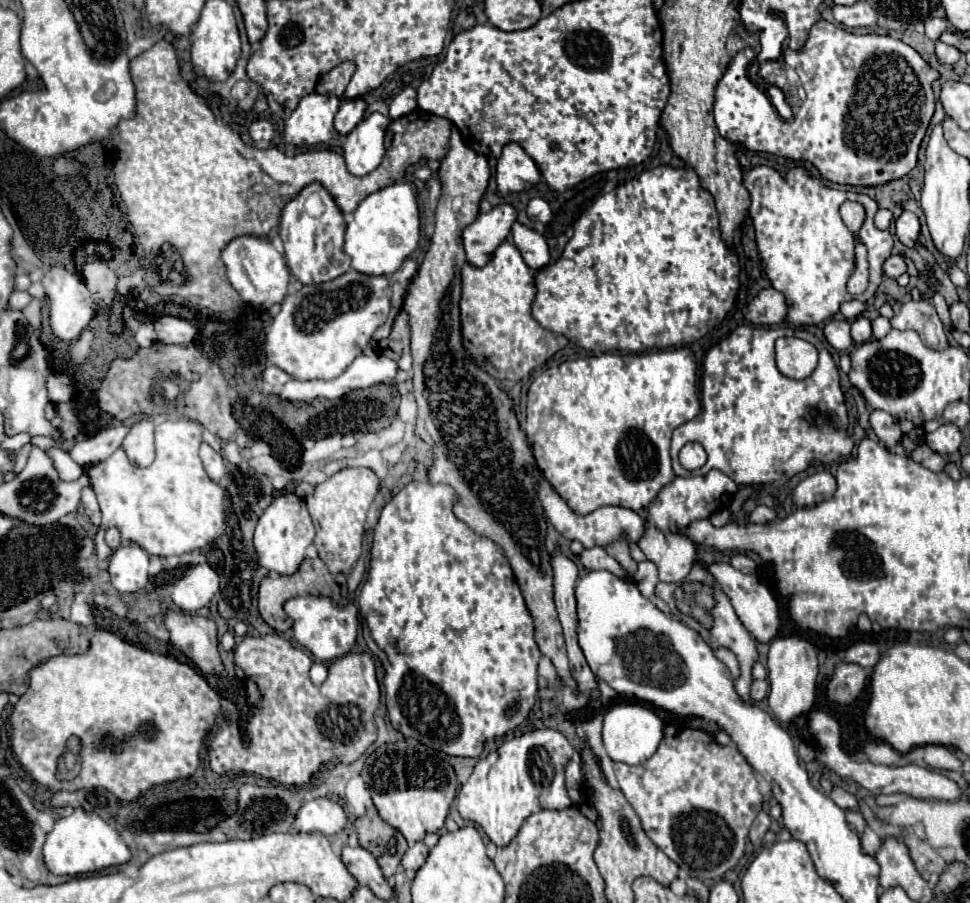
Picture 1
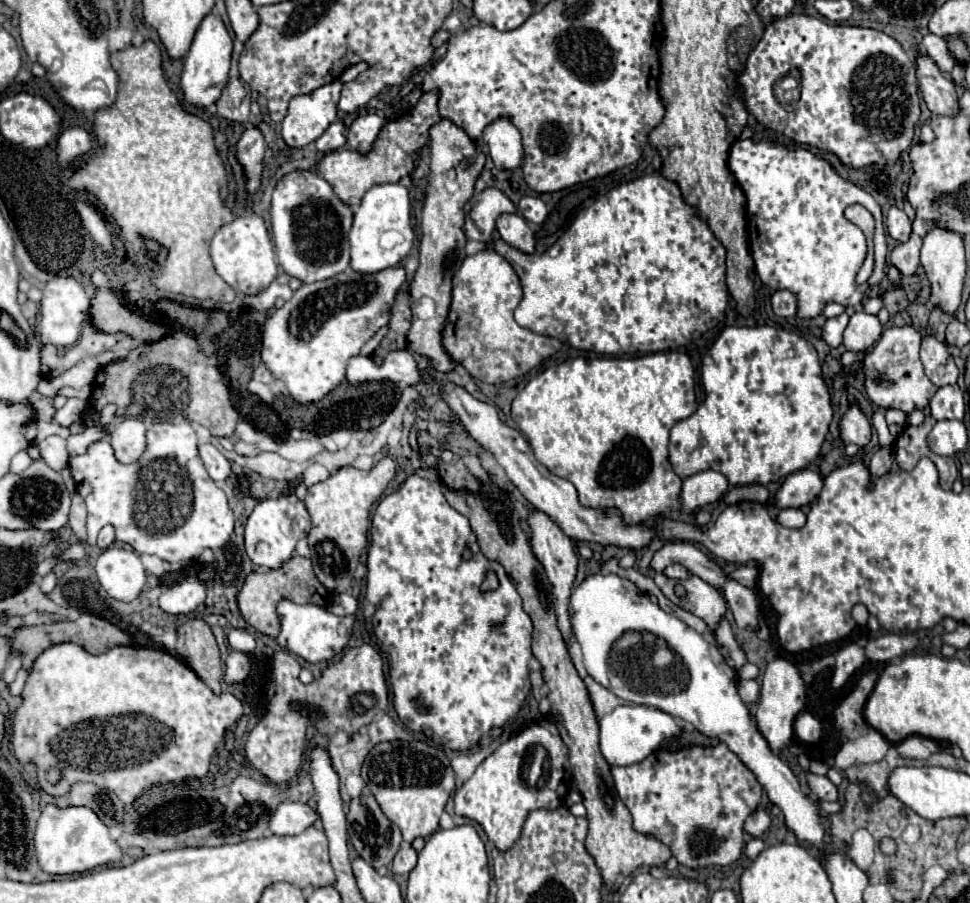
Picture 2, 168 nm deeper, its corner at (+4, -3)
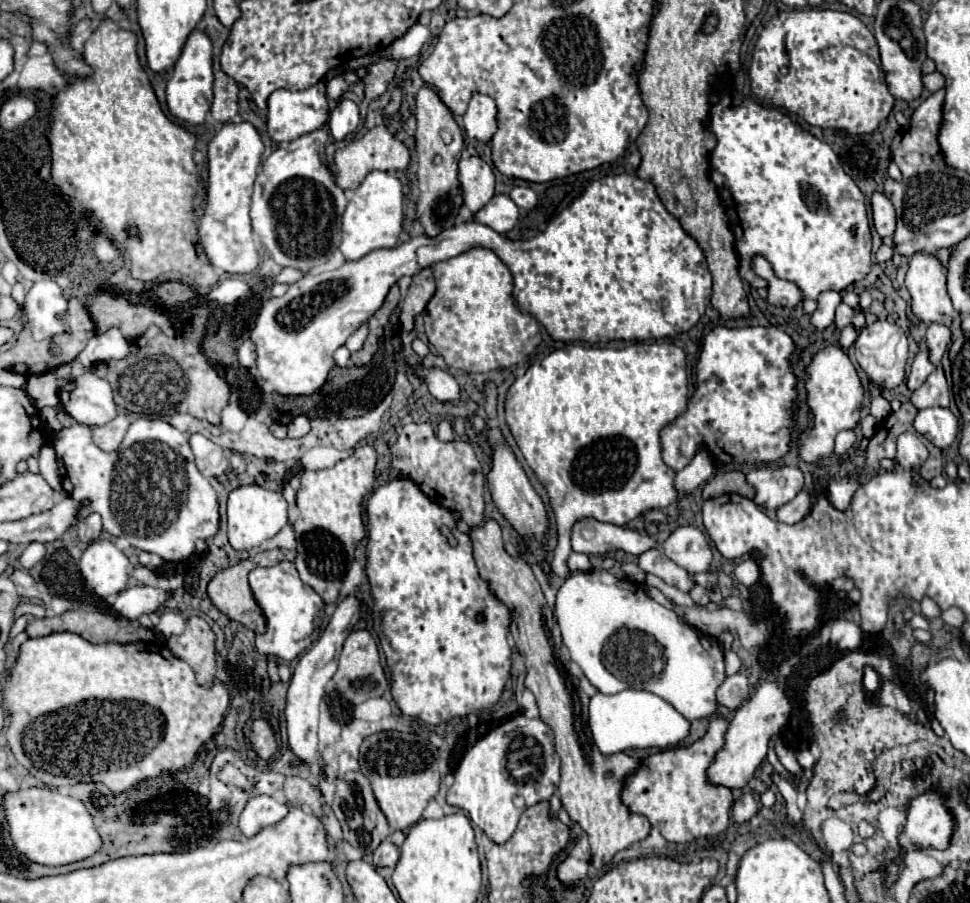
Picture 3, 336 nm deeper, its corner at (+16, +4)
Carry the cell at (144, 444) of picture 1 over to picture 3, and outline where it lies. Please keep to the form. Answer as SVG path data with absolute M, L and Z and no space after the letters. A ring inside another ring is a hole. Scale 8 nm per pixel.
M118 414L114 420L102 424L102 426L94 426L92 436L94 436L94 444L98 448L102 448L104 452L112 452L120 446L126 430L130 426L130 420L126 414Z

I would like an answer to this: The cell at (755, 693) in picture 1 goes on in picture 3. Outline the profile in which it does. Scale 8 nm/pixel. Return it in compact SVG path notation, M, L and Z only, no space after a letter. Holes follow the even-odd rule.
M734 674L724 680L724 684L716 690L716 702L718 706L728 708L734 712L742 702L746 702L750 696L750 682L744 674Z

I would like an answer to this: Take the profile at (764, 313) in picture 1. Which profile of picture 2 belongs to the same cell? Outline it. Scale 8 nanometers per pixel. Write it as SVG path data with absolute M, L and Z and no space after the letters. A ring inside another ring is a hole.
M776 291L770 303L772 311L780 317L792 317L796 313L796 297L790 291Z

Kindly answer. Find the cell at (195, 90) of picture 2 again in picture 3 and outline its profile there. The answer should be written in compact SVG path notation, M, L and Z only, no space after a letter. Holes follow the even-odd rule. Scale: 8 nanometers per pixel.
M192 32L166 86L166 108L170 116L188 122L202 124L212 106L212 42L204 32Z

